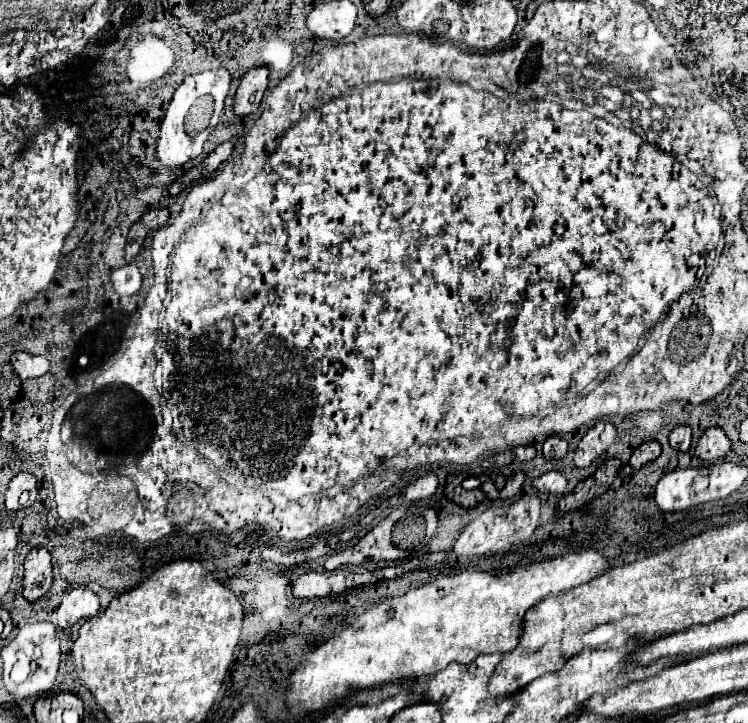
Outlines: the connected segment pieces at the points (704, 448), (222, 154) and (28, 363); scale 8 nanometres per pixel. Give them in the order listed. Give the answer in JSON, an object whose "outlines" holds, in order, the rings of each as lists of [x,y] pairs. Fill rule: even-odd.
{"outlines":[[[[711,427],[701,435],[701,439],[697,443],[697,449],[695,449],[695,455],[701,461],[713,461],[713,459],[719,459],[719,457],[727,455],[729,451],[731,451],[729,437],[723,433],[723,429]]],[[[223,142],[212,151],[202,163],[204,175],[209,177],[221,163],[227,161],[233,152],[233,149],[230,142]]],[[[15,353],[11,357],[13,363],[13,371],[21,377],[21,379],[33,379],[33,377],[41,377],[49,371],[49,359],[37,357],[37,355],[29,355],[29,353]]]]}

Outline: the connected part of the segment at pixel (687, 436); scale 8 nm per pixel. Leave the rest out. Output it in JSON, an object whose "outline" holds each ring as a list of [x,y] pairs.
{"outline":[[[685,425],[675,427],[675,429],[671,431],[671,435],[669,435],[669,443],[671,443],[671,447],[677,449],[677,451],[687,451],[689,445],[691,445],[691,429],[685,427]]]}

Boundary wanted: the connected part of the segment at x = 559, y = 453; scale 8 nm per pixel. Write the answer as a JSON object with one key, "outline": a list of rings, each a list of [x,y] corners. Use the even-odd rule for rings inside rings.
{"outline":[[[549,437],[543,443],[543,455],[545,459],[563,459],[567,453],[567,441],[561,437]]]}

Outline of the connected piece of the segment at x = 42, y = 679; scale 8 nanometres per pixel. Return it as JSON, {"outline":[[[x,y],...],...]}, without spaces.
{"outline":[[[33,623],[19,629],[17,637],[1,649],[3,659],[3,683],[15,697],[31,697],[51,691],[59,669],[59,637],[53,623]]]}

